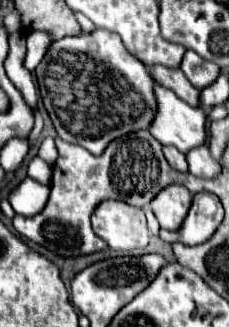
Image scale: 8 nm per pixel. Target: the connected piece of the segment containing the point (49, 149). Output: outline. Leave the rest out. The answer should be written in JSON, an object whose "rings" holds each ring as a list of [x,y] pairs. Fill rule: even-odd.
{"rings":[[[46,137],[40,145],[40,151],[38,151],[38,157],[42,157],[46,163],[54,163],[58,159],[58,149],[56,149],[56,143],[52,137]]]}

